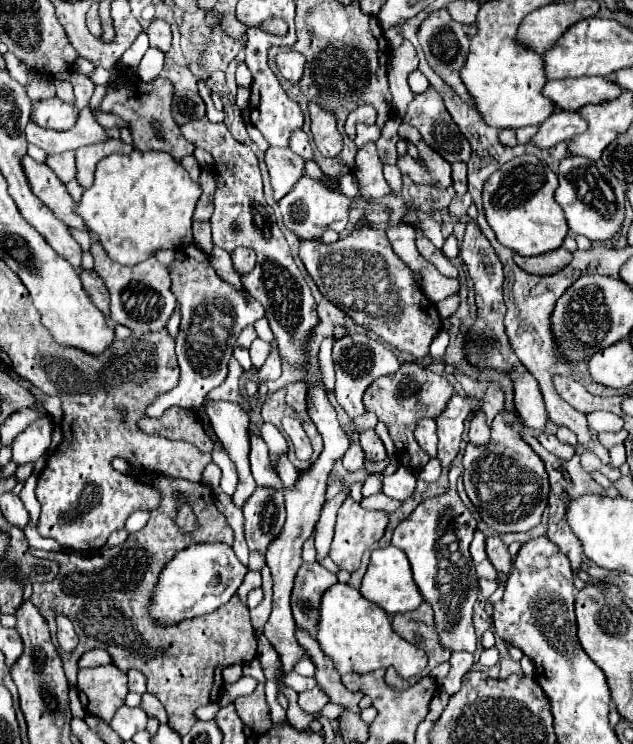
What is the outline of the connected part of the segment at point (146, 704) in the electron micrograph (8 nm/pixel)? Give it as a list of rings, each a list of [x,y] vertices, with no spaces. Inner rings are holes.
[[[143,694],[141,708],[143,708],[149,716],[155,716],[159,722],[167,722],[167,714],[165,714],[165,710],[161,710],[161,702],[157,700],[157,696],[153,696],[153,694]]]

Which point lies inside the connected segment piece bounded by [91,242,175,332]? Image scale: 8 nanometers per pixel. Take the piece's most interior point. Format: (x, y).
(141, 299)

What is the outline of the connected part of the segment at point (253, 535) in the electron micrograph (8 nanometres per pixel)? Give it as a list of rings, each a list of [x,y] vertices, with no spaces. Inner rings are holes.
[[[257,488],[247,506],[243,506],[245,516],[245,540],[249,552],[267,552],[271,540],[279,536],[285,524],[285,504],[283,492],[271,492],[271,488]]]

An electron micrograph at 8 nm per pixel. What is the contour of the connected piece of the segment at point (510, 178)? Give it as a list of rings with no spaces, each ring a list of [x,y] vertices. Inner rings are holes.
[[[533,154],[517,156],[515,160],[499,166],[483,184],[483,210],[487,216],[487,222],[491,230],[495,232],[497,240],[521,256],[539,256],[549,250],[557,250],[563,244],[563,238],[567,234],[567,220],[563,216],[561,206],[555,202],[553,192],[557,188],[557,174],[539,158]]]

